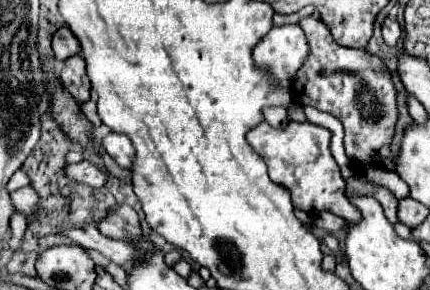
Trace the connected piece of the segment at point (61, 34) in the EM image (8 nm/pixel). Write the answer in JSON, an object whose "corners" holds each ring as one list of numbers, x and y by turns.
{"corners":[[63,26,63,28,59,28,55,32,55,36,53,36,53,52,55,52,57,60,67,60,67,58,81,52,81,44,79,44,77,36,67,26]]}

